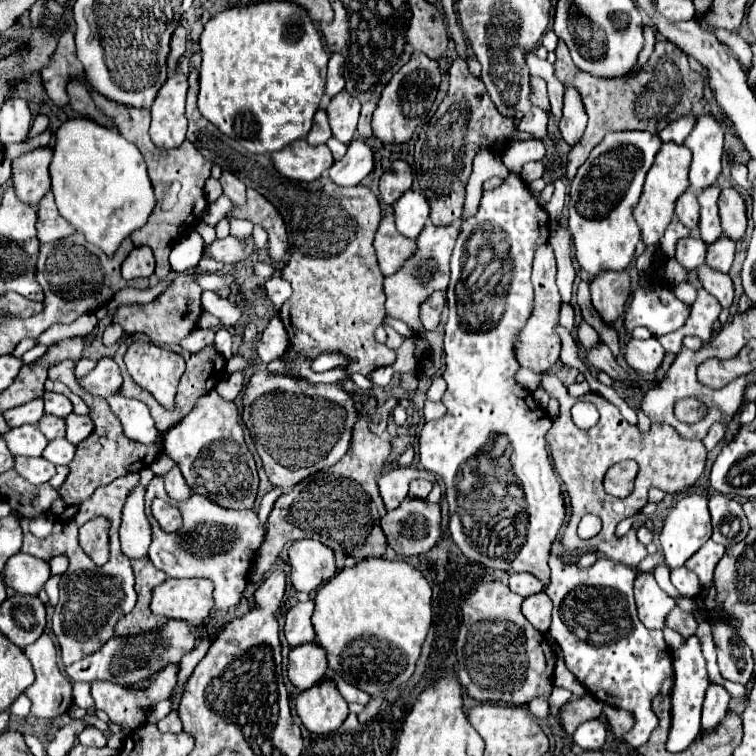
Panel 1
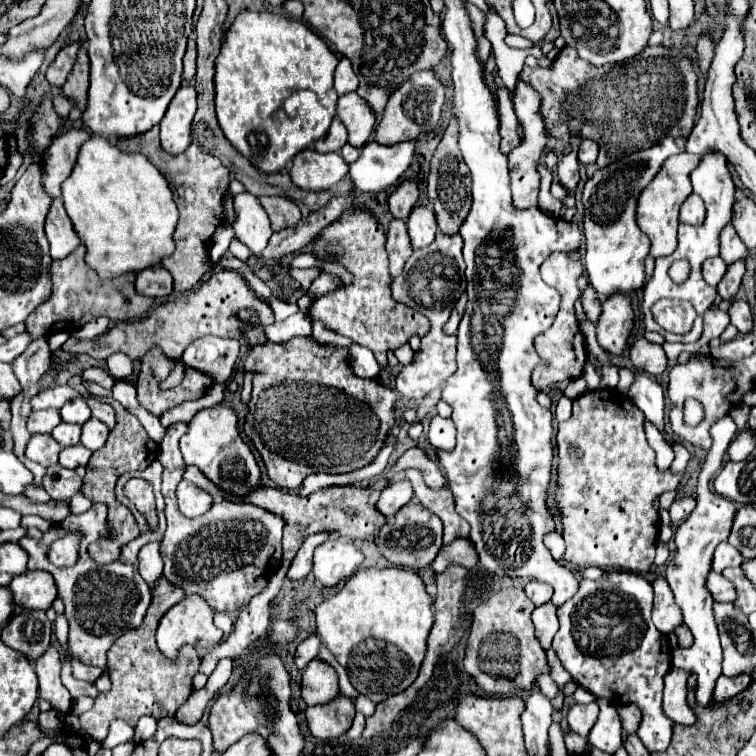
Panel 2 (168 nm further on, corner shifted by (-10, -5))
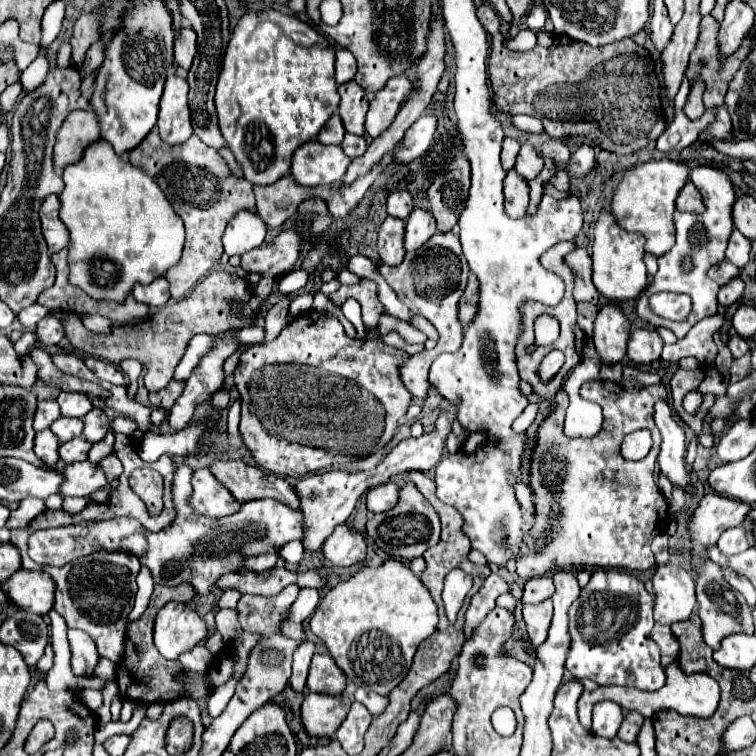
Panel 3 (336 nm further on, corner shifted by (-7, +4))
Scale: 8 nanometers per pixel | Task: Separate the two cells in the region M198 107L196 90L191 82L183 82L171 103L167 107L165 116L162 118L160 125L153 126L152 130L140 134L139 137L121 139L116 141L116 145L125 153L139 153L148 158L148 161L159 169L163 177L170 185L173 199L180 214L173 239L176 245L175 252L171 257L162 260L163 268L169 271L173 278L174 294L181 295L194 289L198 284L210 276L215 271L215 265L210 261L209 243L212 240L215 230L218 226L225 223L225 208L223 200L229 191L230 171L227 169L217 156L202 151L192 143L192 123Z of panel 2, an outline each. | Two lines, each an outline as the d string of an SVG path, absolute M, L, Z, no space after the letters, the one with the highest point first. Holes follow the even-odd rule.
M183 82L160 123L160 144L163 150L171 155L180 155L192 145L192 123L198 107L196 90L191 82Z
M160 125L153 126L152 130L140 134L139 137L116 141L116 145L125 153L139 153L148 158L148 161L151 161L151 163L159 169L159 172L163 174L168 185L170 185L173 199L180 217L173 235L176 245L175 252L171 257L162 260L162 266L169 271L169 274L171 274L173 278L174 294L181 295L194 289L194 287L202 283L202 281L204 281L207 276L210 276L216 269L215 265L209 258L209 243L212 240L212 236L215 234L217 227L226 222L223 200L225 200L229 191L229 169L221 163L221 160L219 160L217 156L202 151L194 144L190 145L188 150L185 150L185 152L182 152L180 155L168 154L163 150L163 147L161 147L160 144Z

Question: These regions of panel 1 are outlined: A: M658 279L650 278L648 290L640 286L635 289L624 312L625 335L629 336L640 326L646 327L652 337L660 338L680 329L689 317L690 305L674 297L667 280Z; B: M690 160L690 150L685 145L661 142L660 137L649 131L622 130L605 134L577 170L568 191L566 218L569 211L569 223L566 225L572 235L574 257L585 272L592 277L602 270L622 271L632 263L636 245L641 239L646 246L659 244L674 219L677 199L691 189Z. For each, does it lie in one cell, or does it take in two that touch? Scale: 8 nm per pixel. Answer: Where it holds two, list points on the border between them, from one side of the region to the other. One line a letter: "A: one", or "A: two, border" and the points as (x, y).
A: one
B: two, border (662, 142), (654, 154), (652, 164), (645, 175), (642, 192), (631, 212), (642, 238)

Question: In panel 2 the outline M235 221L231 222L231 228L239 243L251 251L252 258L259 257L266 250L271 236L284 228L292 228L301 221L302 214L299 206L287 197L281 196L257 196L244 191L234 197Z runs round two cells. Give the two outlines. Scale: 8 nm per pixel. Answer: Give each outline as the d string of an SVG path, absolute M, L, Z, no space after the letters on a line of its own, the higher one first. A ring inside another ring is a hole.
M244 191L234 197L234 211L235 221L230 224L234 238L251 251L252 258L259 257L274 234L263 205L257 196Z
M260 196L260 205L263 205L271 224L273 233L280 232L284 228L292 228L301 221L302 214L299 206L287 197Z

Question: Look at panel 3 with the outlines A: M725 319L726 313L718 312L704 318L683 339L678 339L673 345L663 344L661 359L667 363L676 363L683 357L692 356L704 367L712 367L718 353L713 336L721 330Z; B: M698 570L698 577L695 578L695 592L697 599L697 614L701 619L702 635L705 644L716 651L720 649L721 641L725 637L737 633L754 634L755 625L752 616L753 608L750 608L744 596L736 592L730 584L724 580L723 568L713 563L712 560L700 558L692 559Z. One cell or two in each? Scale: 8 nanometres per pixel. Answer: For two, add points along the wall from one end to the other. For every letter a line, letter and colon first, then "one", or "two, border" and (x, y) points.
A: one
B: one

